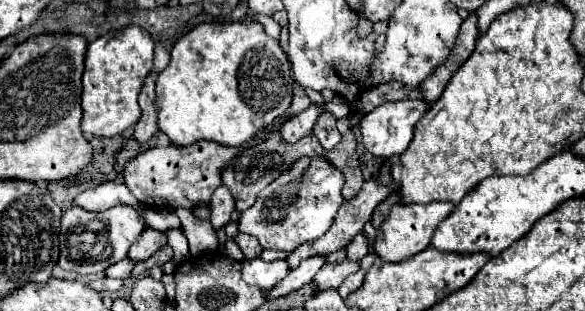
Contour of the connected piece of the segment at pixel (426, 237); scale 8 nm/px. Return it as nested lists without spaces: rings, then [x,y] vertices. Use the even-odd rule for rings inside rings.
[[[434,201],[432,205],[400,205],[396,203],[390,211],[390,217],[378,227],[378,235],[374,241],[374,253],[386,263],[400,263],[406,261],[408,257],[420,253],[426,249],[432,241],[432,235],[438,227],[438,223],[452,213],[454,205],[452,203],[438,203]]]

